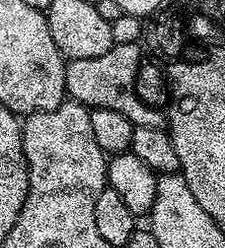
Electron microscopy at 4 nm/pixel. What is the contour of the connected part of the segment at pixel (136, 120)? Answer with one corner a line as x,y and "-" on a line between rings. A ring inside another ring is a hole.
113,44
106,55
97,55
95,59
74,59
64,66
66,75
66,93
71,100
79,101
89,109
109,109
126,115
135,126
165,128
166,117
159,108
147,106
138,97
135,90
135,77
142,64
140,49
136,45

